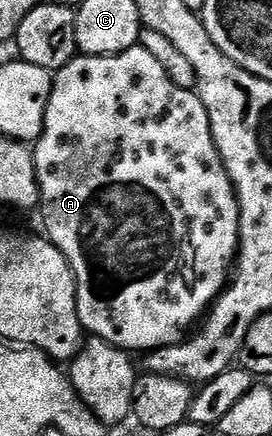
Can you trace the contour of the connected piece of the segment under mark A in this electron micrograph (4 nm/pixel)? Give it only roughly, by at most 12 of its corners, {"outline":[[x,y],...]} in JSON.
{"outline":[[144,47],[54,72],[33,150],[84,332],[183,342],[239,202]]}

